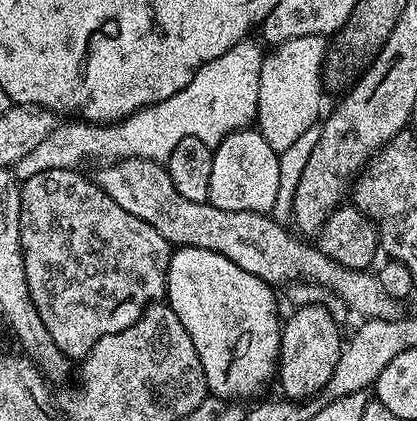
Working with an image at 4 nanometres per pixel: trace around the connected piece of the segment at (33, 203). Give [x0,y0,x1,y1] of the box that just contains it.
[20,169,172,359]

